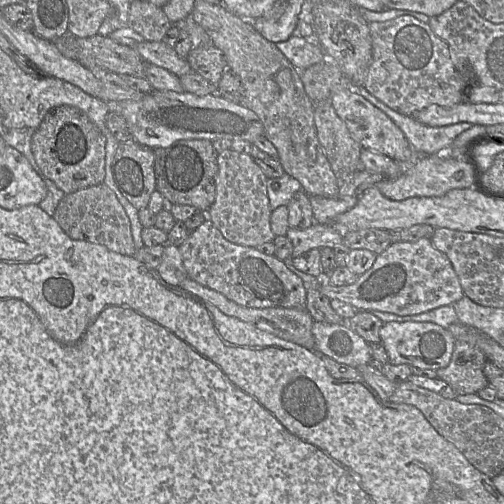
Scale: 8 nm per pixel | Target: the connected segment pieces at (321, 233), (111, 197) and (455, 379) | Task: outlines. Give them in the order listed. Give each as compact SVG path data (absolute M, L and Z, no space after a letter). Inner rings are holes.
M314 222L309 228L288 228L286 237L293 244L291 260L313 248L332 248L343 243L343 232L327 224Z
M103 182L71 194L65 194L53 217L72 239L101 244L109 250L127 256L134 256L137 251L131 232L130 219L115 193Z
M455 340L450 363L436 370L437 379L449 384L456 395L477 394L488 385L484 375L487 359L477 347Z

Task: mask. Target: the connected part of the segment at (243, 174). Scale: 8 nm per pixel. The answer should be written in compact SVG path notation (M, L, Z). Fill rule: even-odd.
M232 149L219 153L217 162L216 196L207 210L207 219L232 243L257 247L273 241L276 235L270 224L272 210L267 195L267 176L249 154Z

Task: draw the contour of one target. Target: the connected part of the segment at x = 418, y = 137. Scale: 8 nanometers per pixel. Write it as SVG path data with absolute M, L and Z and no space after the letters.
M364 85L353 87L353 91L383 111L402 130L417 156L446 152L459 134L473 126L469 122L460 122L447 126L430 127L416 121L412 116L400 114L391 109L369 93Z

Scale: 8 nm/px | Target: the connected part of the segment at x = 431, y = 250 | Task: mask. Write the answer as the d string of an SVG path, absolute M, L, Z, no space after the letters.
M431 239L393 242L377 255L375 262L357 281L350 285L335 286L325 278L318 286L330 300L338 299L352 305L356 311L382 311L400 316L415 315L435 308L453 305L463 296L458 276L449 258L436 249Z

